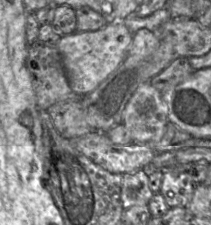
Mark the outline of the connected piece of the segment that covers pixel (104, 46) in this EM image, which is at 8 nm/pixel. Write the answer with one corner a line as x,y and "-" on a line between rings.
113,20
96,31
74,32
61,36
57,48
73,92
85,95
93,91
124,61
132,40
133,33
126,27
124,20

